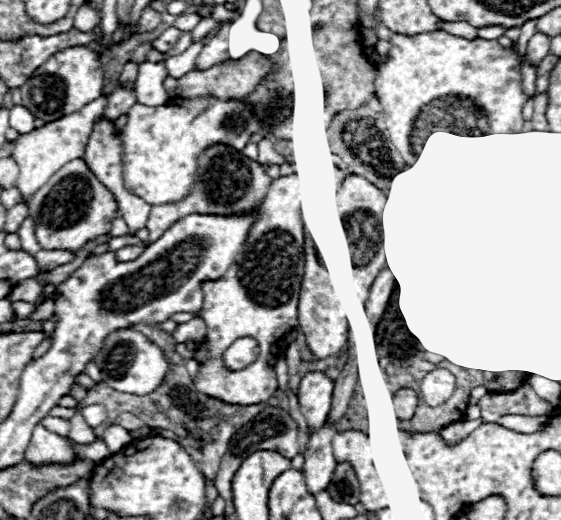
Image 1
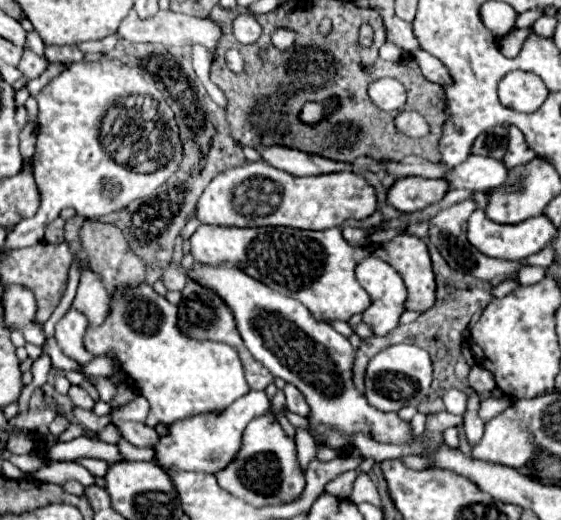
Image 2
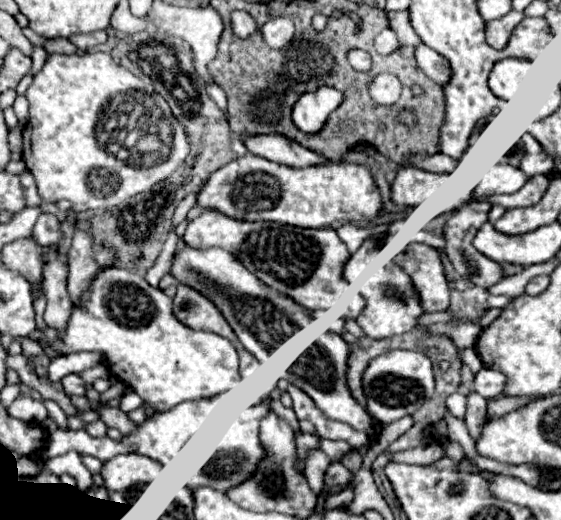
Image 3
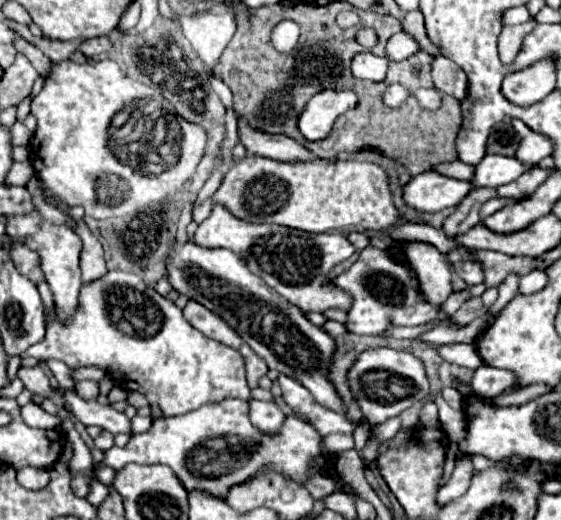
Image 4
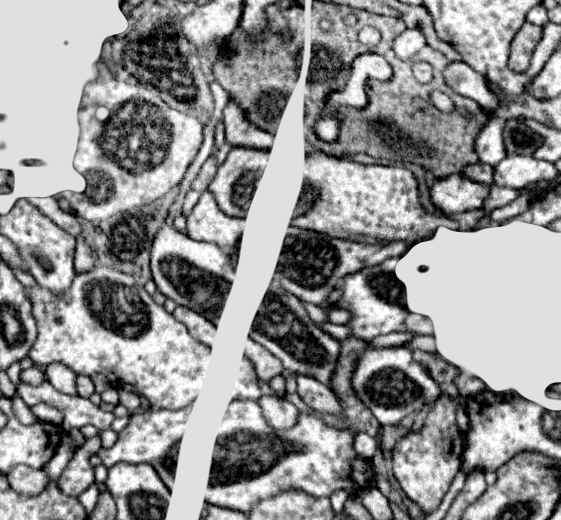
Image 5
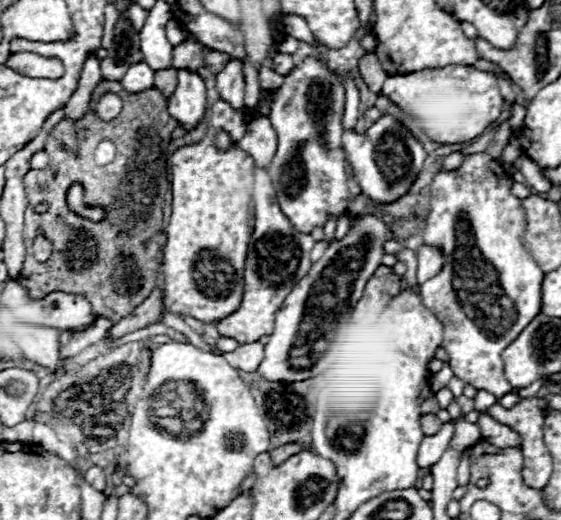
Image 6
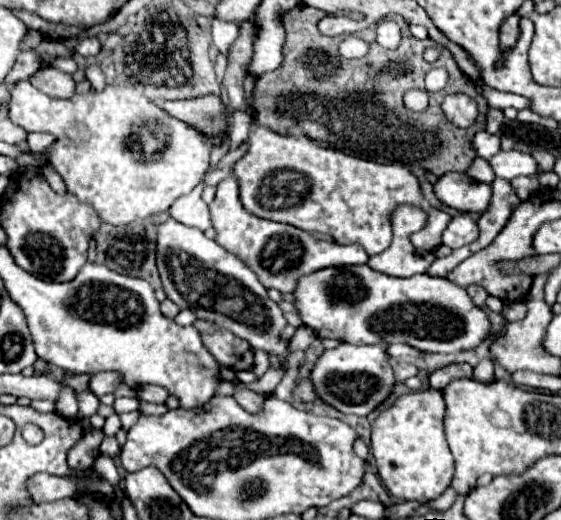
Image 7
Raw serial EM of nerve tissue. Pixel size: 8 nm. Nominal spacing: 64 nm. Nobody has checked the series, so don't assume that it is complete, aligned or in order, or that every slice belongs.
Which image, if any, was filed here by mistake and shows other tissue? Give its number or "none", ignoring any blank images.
none

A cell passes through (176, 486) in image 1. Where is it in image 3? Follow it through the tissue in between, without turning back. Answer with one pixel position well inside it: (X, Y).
(525, 342)

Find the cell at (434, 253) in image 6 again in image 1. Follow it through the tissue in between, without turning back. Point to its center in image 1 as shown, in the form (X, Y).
(73, 208)

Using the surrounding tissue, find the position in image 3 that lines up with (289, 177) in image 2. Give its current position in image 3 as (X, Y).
(285, 174)

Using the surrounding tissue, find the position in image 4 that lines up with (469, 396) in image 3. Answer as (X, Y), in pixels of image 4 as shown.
(465, 393)

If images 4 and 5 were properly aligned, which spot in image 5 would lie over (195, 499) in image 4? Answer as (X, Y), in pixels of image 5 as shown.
(211, 502)

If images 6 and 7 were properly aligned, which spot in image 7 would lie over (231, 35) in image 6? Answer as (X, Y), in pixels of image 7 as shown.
(510, 243)

